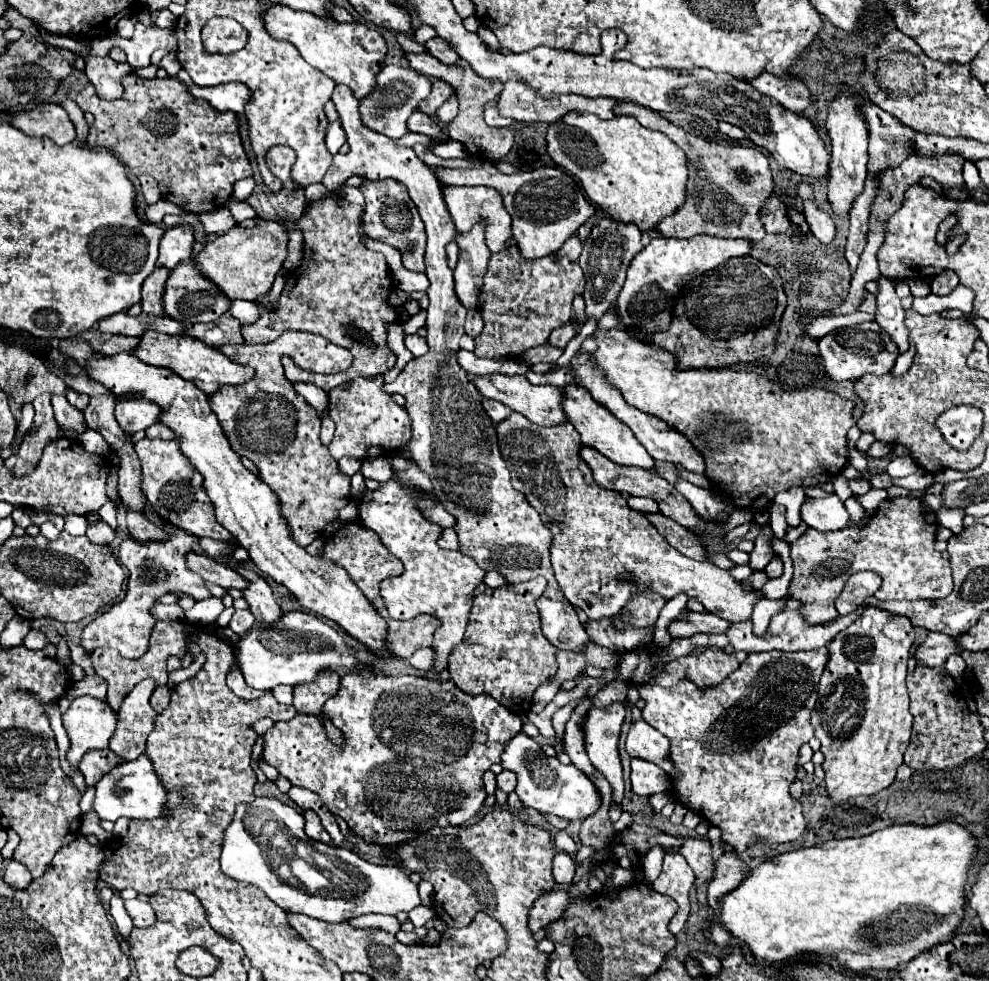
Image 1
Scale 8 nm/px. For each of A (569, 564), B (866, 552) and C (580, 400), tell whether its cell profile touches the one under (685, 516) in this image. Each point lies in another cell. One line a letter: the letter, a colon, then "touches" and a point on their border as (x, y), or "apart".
A: touches (593, 474)
B: apart
C: touches (614, 461)

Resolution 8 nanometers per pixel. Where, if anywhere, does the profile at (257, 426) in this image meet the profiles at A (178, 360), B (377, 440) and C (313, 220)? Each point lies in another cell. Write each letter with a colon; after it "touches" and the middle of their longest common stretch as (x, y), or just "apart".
A: touches (237, 363)
B: touches (331, 454)
C: touches (311, 333)

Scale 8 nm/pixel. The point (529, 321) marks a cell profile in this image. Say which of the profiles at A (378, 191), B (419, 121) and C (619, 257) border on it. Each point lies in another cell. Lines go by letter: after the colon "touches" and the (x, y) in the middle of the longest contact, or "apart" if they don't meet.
A: apart
B: apart
C: touches (582, 269)

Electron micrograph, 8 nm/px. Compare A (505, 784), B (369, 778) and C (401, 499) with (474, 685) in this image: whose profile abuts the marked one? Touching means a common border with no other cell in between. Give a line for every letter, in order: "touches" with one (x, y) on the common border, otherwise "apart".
A: apart
B: touches (489, 695)
C: touches (463, 634)

